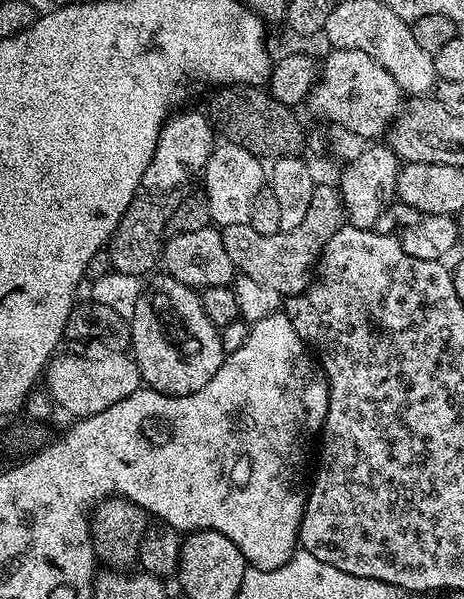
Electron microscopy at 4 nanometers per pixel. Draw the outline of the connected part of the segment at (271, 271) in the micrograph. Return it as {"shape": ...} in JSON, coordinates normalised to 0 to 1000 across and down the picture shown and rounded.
{"shape":[[[685,307],[675,319],[670,346],[662,346],[662,361],[653,364],[653,372],[644,372],[644,379],[616,389],[558,392],[558,386],[550,386],[550,379],[534,374],[487,376],[472,389],[474,421],[489,432],[498,432],[504,451],[517,461],[550,466],[550,472],[567,472],[567,479],[621,499],[655,489],[666,481],[670,457],[705,399],[722,392],[722,386],[735,381],[744,367],[744,347],[728,317],[716,307]]]}

